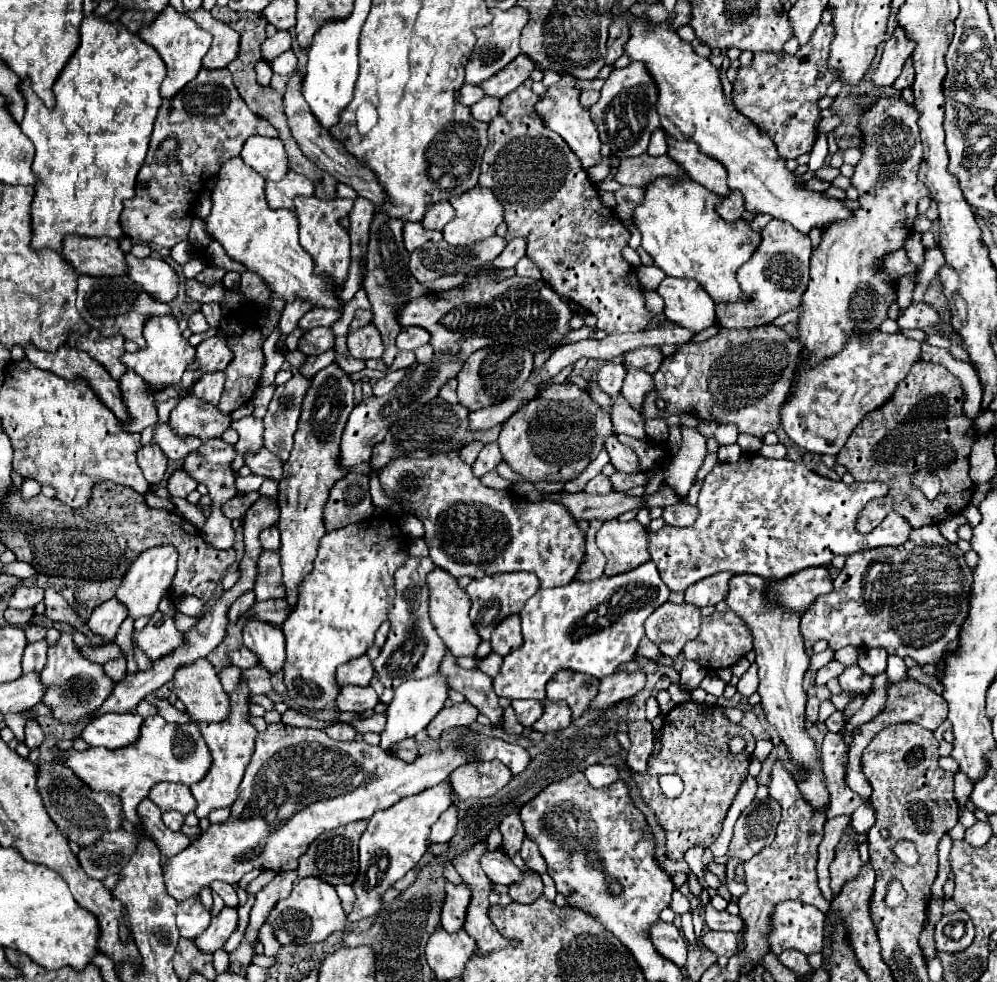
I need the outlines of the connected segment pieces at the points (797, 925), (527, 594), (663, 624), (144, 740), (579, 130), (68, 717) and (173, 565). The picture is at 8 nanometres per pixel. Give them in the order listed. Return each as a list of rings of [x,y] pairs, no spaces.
[[[797,900],[781,902],[773,912],[773,932],[769,936],[771,952],[777,956],[789,948],[795,948],[803,954],[821,952],[821,948],[823,948],[823,918],[825,918],[825,914],[819,912],[815,906],[807,906]]]
[[[531,572],[495,574],[495,576],[481,578],[481,580],[471,580],[471,584],[467,586],[467,594],[471,598],[469,618],[471,618],[477,634],[481,636],[481,640],[489,640],[491,632],[499,626],[501,620],[505,620],[511,614],[519,614],[523,610],[527,598],[531,598],[531,594],[535,594],[537,590],[539,590],[539,578],[535,578],[535,574],[531,574]]]
[[[665,602],[651,614],[645,622],[647,638],[659,646],[659,650],[669,656],[677,658],[683,646],[699,634],[701,624],[701,610],[699,606],[691,606],[687,602],[673,604]]]
[[[149,716],[145,718],[141,726],[141,736],[135,744],[119,748],[119,750],[107,750],[107,748],[91,748],[87,752],[69,750],[67,758],[63,760],[83,782],[87,782],[95,792],[111,792],[117,794],[123,802],[125,818],[137,828],[137,804],[147,798],[149,790],[157,782],[181,782],[185,786],[201,782],[211,764],[211,752],[201,736],[197,722],[187,724],[175,724],[165,722],[161,716]]]
[[[563,76],[559,84],[547,88],[547,94],[535,104],[535,110],[541,116],[541,120],[545,122],[545,126],[549,130],[557,132],[569,144],[569,148],[577,154],[577,158],[581,160],[585,170],[589,170],[591,166],[601,162],[601,152],[599,152],[601,142],[597,136],[595,124],[589,118],[589,110],[579,104],[579,92],[575,90],[575,78]]]
[[[61,632],[61,638],[53,646],[49,646],[47,664],[41,670],[41,682],[43,686],[47,686],[47,694],[43,694],[41,704],[45,704],[51,710],[51,716],[61,724],[79,722],[95,712],[107,700],[115,686],[101,664],[95,664],[81,654],[69,632]]]
[[[155,546],[139,554],[139,558],[133,562],[129,572],[125,574],[121,586],[117,588],[115,598],[127,608],[127,616],[137,620],[141,616],[153,616],[157,612],[157,606],[161,598],[167,594],[171,580],[177,570],[177,552],[173,546]]]

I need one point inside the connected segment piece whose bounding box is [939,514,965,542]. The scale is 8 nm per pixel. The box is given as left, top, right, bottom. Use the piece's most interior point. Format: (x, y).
(949, 529)

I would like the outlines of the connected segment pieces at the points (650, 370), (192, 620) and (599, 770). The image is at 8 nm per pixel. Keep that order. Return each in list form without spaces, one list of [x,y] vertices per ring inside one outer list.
[[[635,348],[635,350],[629,350],[627,354],[623,354],[625,366],[645,370],[647,374],[655,374],[661,360],[663,360],[663,354],[659,348]]]
[[[177,612],[173,620],[175,620],[175,628],[177,628],[179,632],[187,632],[187,630],[191,630],[191,628],[199,622],[197,616],[183,616],[181,612]]]
[[[593,764],[585,770],[585,776],[591,786],[601,788],[601,786],[609,786],[611,782],[617,780],[617,768],[607,766],[607,764]]]

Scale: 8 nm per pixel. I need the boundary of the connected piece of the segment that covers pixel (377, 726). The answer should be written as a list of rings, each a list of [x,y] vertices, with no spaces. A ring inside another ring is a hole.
[[[373,714],[371,718],[365,718],[365,720],[353,720],[353,728],[357,732],[381,732],[381,728],[385,726],[387,722],[387,714]]]

